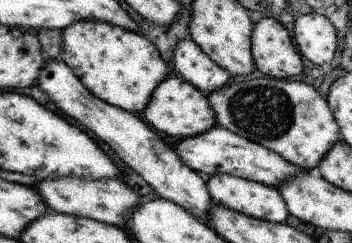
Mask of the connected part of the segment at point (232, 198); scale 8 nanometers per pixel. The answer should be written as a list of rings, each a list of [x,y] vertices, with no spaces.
[[[231,174],[209,176],[206,186],[215,202],[249,217],[273,223],[283,223],[289,217],[277,188]]]

